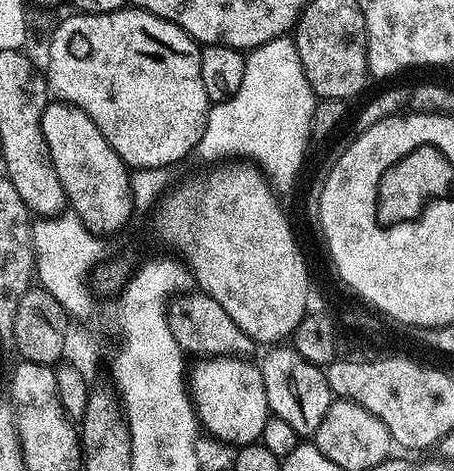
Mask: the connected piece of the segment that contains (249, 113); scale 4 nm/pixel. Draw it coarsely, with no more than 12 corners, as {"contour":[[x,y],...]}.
{"contour":[[294,37],[246,55],[197,150],[300,181],[317,99]]}

